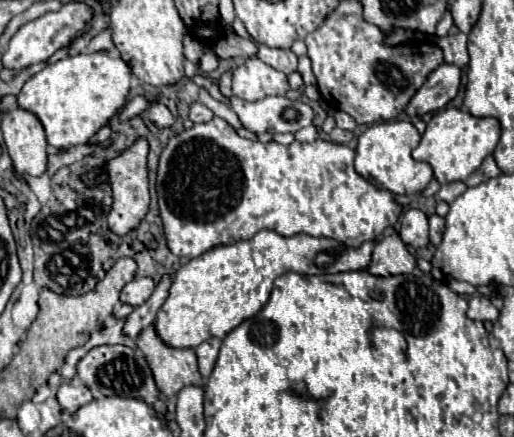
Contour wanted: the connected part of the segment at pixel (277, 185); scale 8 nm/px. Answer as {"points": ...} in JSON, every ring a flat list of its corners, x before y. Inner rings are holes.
{"points":[[214,117,210,123,200,123,194,125,192,129,182,131,180,135,170,137,170,141,166,143,162,155,160,155,160,167,158,167,158,181,156,181,156,191,158,191,158,205,160,205,160,217,162,217,162,225,164,225,164,235,166,235,166,243,168,249,178,255,178,257,200,257,202,253,220,247,220,245,234,245,238,241,244,239,252,239,258,231,262,229,270,229,276,231,282,237,292,237,298,233,306,233,312,237,328,237,328,239,336,239,348,247,360,247,366,241,374,241,378,237,382,237,382,231,390,225,394,225,398,221,398,217,402,215,402,205,396,203,394,195,386,189,378,189,372,183,368,183,366,179,362,179,356,171,354,171,354,151,346,145,338,145,332,141,324,141,324,139,316,139,312,143,290,143,290,145,280,145,276,141,270,143,260,143,260,141,252,141,252,139,244,139,236,133,236,129,232,125,228,125,224,119]]}

